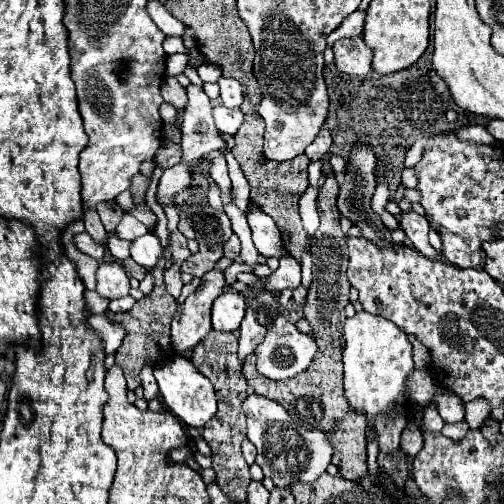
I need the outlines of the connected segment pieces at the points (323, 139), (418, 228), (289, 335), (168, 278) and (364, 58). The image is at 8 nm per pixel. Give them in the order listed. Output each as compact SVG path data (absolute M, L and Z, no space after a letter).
M321 130L319 136L311 142L311 146L307 146L305 154L313 162L313 160L319 160L323 154L327 154L329 148L331 148L331 134L329 134L329 130Z
M409 210L409 212L401 212L397 222L399 222L399 228L407 234L407 238L411 240L411 244L415 246L417 252L421 252L427 258L435 258L435 260L443 258L441 252L435 252L431 248L431 244L429 244L429 238L427 238L429 224L427 224L427 220L423 216L419 216L417 212Z
M277 318L275 324L271 326L271 330L265 334L265 340L255 348L255 356L257 356L257 370L271 378L271 380L281 380L281 378L293 378L297 374L301 374L303 370L307 370L313 362L317 354L317 344L315 338L309 334L301 334L295 324L287 322L285 318Z
M177 266L165 270L165 286L167 286L167 292L169 292L173 298L179 298L181 288L183 288L183 282L181 282L181 272L179 272Z
M343 38L333 44L335 66L339 72L353 76L367 76L371 72L373 52L367 48L363 38Z

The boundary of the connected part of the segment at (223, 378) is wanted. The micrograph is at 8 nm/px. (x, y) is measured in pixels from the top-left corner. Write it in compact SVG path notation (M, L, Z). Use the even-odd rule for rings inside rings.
M211 330L193 348L191 362L201 374L205 374L213 382L217 402L219 402L217 414L203 428L203 438L211 446L211 460L213 460L213 470L217 474L217 484L223 488L223 492L227 492L227 496L231 496L231 500L245 500L247 484L251 482L251 476L249 476L249 466L241 456L241 442L247 436L245 414L241 410L241 404L249 396L249 390L241 374L241 362L237 358L237 336Z

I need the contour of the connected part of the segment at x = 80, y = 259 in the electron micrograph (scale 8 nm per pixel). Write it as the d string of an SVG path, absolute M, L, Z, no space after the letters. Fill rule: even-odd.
M81 219L69 225L62 234L61 242L64 246L65 253L77 264L79 276L85 280L85 282L83 282L85 288L87 288L87 290L95 290L95 272L97 272L97 268L99 268L99 260L83 254L73 243L74 235L85 231L84 222Z

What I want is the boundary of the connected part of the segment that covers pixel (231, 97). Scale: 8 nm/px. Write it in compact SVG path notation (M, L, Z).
M219 78L217 80L219 88L221 88L221 102L227 106L227 108L239 108L241 102L243 102L243 88L237 80L233 78Z

